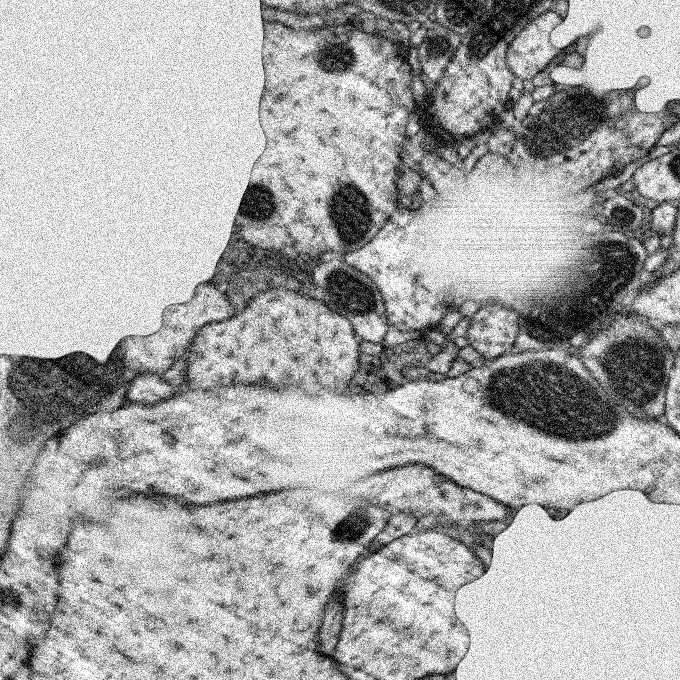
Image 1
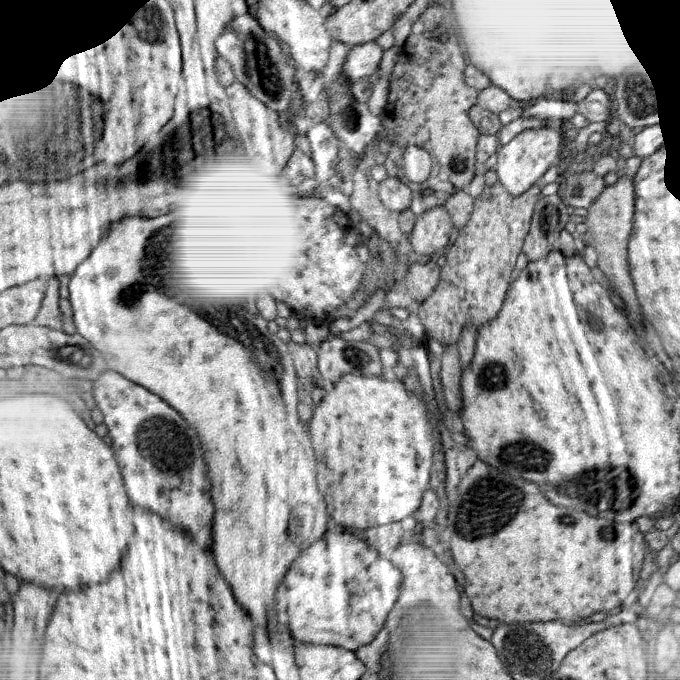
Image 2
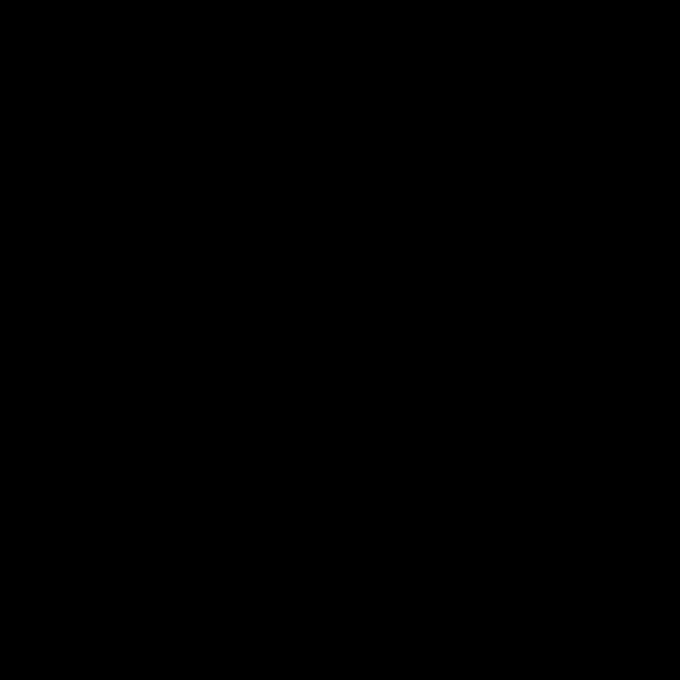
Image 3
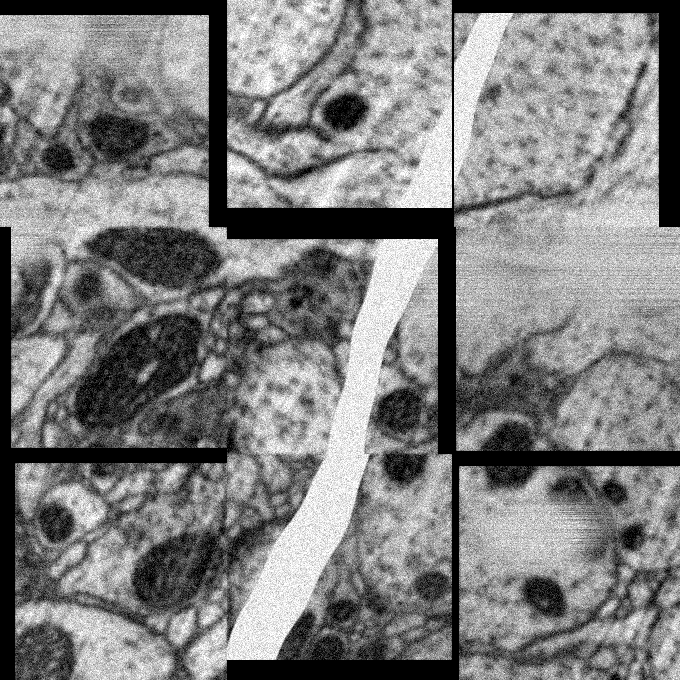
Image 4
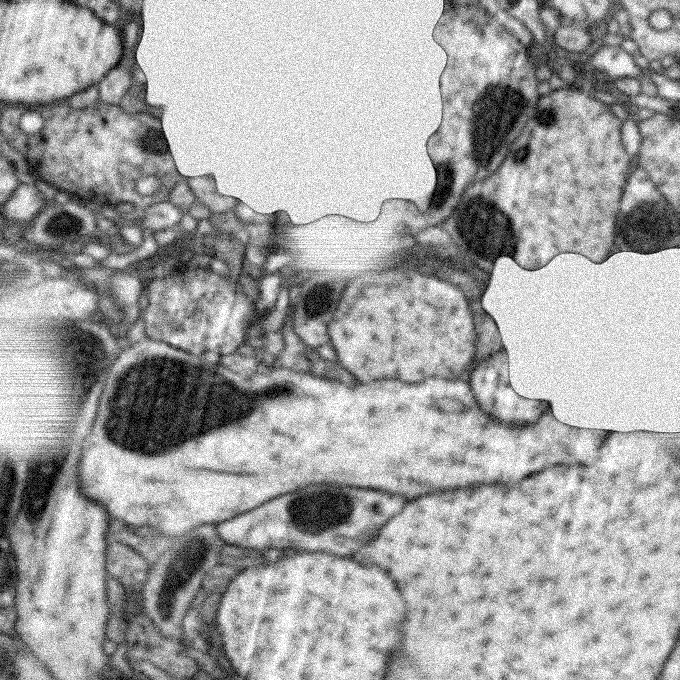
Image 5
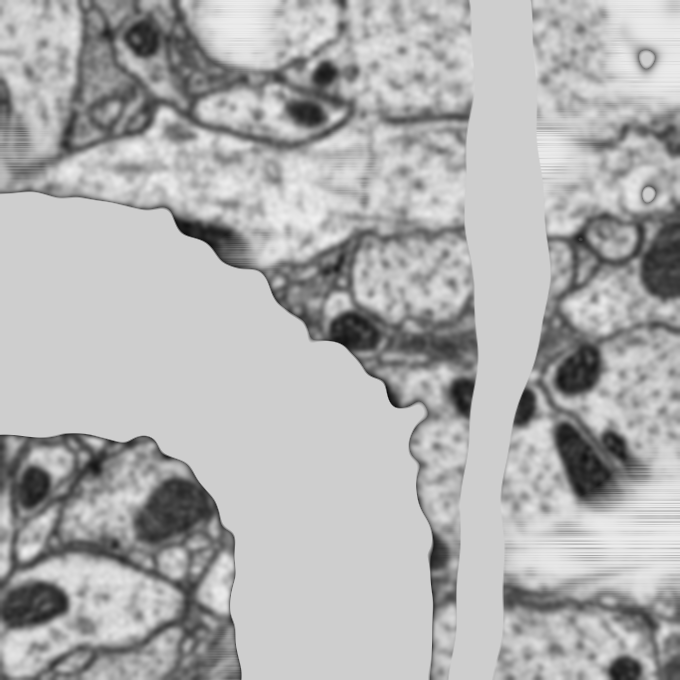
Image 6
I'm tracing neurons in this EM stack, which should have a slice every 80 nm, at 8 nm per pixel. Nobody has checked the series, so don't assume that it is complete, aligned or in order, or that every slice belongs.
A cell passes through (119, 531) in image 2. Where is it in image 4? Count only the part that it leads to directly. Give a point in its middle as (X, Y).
(248, 18)

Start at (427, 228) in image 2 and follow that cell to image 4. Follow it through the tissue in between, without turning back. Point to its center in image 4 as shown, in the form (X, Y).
(231, 474)

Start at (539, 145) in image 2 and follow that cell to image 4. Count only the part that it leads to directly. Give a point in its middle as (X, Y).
(207, 658)

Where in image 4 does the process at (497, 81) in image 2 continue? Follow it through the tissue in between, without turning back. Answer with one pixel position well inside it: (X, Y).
(45, 655)

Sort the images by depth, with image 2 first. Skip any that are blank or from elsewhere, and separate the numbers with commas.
2, 5, 6, 1, 4

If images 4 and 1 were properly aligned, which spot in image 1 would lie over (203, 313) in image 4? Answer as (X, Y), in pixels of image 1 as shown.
(522, 339)

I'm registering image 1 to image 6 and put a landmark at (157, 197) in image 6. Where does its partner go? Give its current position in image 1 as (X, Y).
(535, 455)

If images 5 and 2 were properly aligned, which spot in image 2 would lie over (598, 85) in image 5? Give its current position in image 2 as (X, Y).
(651, 567)

